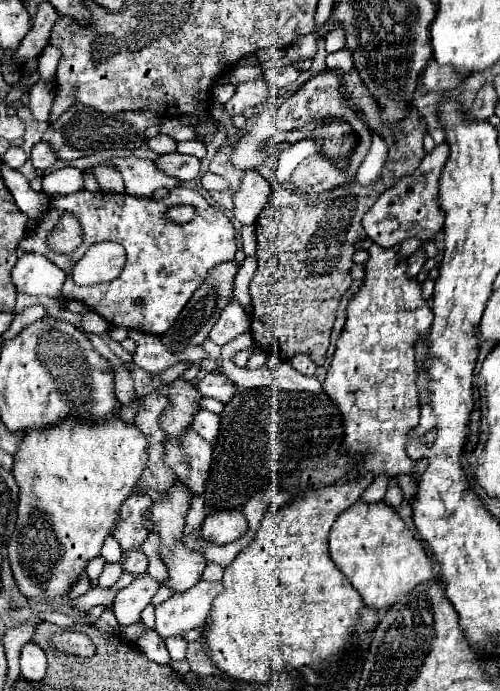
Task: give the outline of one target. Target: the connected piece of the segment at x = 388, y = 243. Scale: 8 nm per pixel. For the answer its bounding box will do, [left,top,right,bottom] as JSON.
[362,143,450,247]

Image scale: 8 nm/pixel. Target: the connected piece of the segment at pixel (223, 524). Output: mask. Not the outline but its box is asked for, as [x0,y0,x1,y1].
[200,511,246,545]

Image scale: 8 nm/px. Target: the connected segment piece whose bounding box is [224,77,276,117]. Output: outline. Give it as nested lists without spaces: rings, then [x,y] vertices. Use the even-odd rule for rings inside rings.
[[[258,77],[258,79],[250,79],[250,81],[244,81],[236,87],[236,93],[234,97],[224,103],[224,111],[234,117],[234,115],[240,115],[246,107],[256,107],[260,103],[264,103],[266,99],[270,99],[276,91],[270,91],[270,87],[266,87],[266,79],[264,77]]]

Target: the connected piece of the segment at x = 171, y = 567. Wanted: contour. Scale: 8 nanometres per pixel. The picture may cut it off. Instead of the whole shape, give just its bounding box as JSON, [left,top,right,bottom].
[146,481,206,593]

